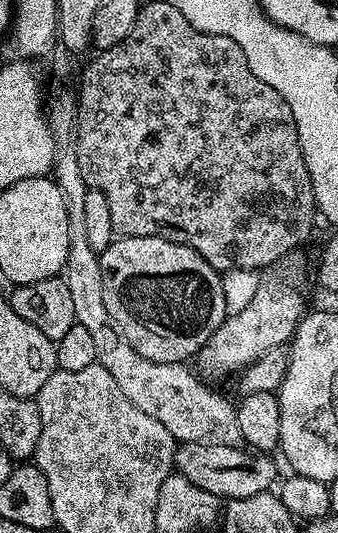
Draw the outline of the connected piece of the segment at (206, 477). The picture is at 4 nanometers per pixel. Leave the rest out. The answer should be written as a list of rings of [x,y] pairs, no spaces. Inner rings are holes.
[[[182,443],[175,451],[175,471],[176,474],[187,477],[191,485],[199,485],[199,489],[215,493],[215,497],[242,499],[268,491],[278,482],[277,467],[269,459],[272,458],[268,454],[254,453],[244,446]]]

